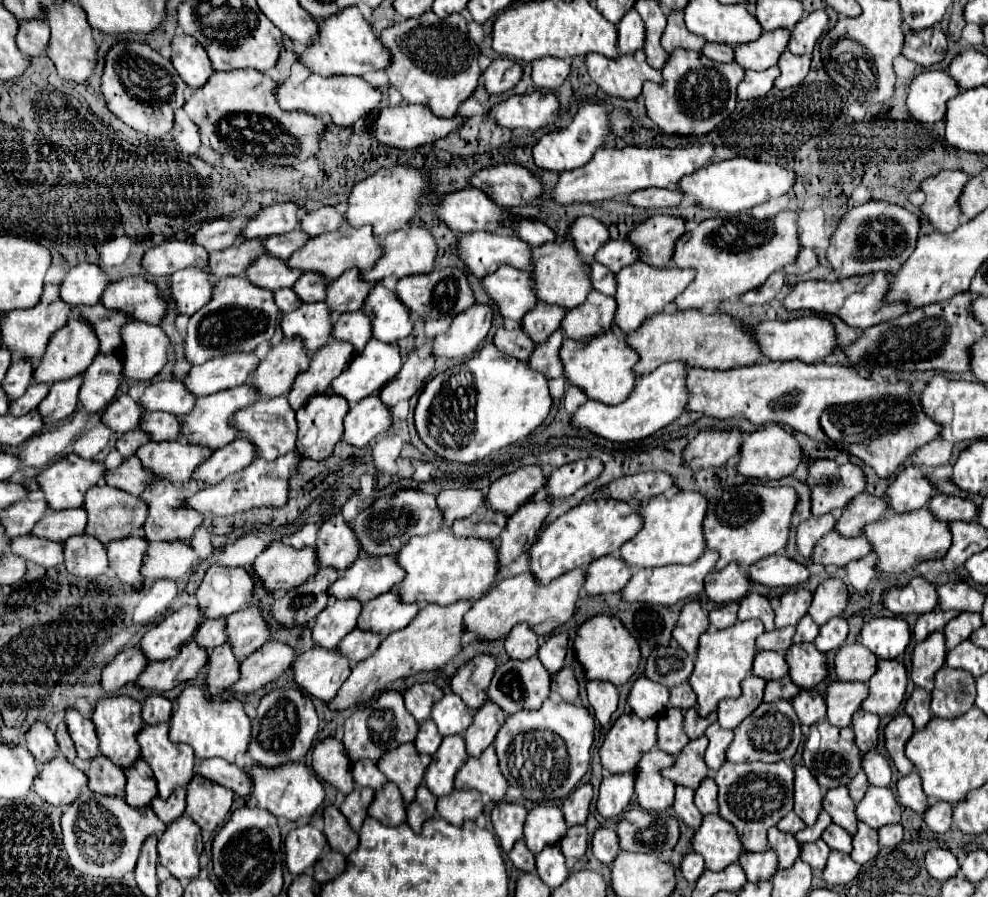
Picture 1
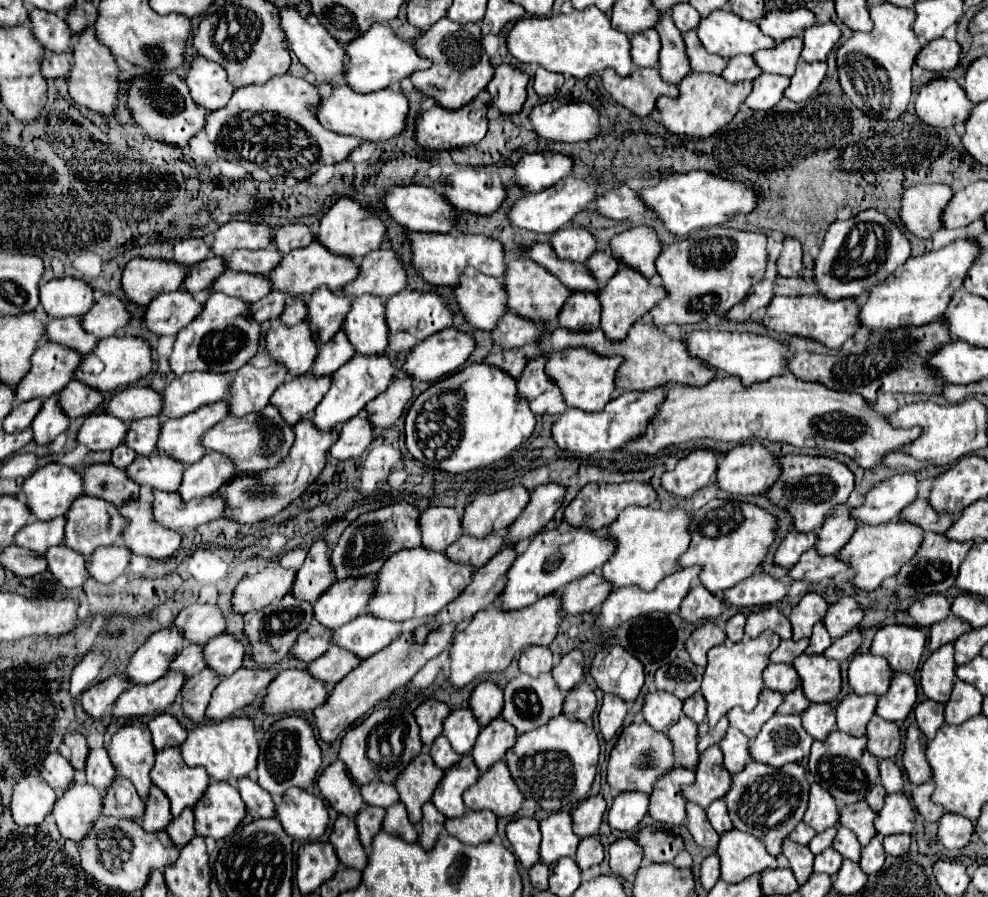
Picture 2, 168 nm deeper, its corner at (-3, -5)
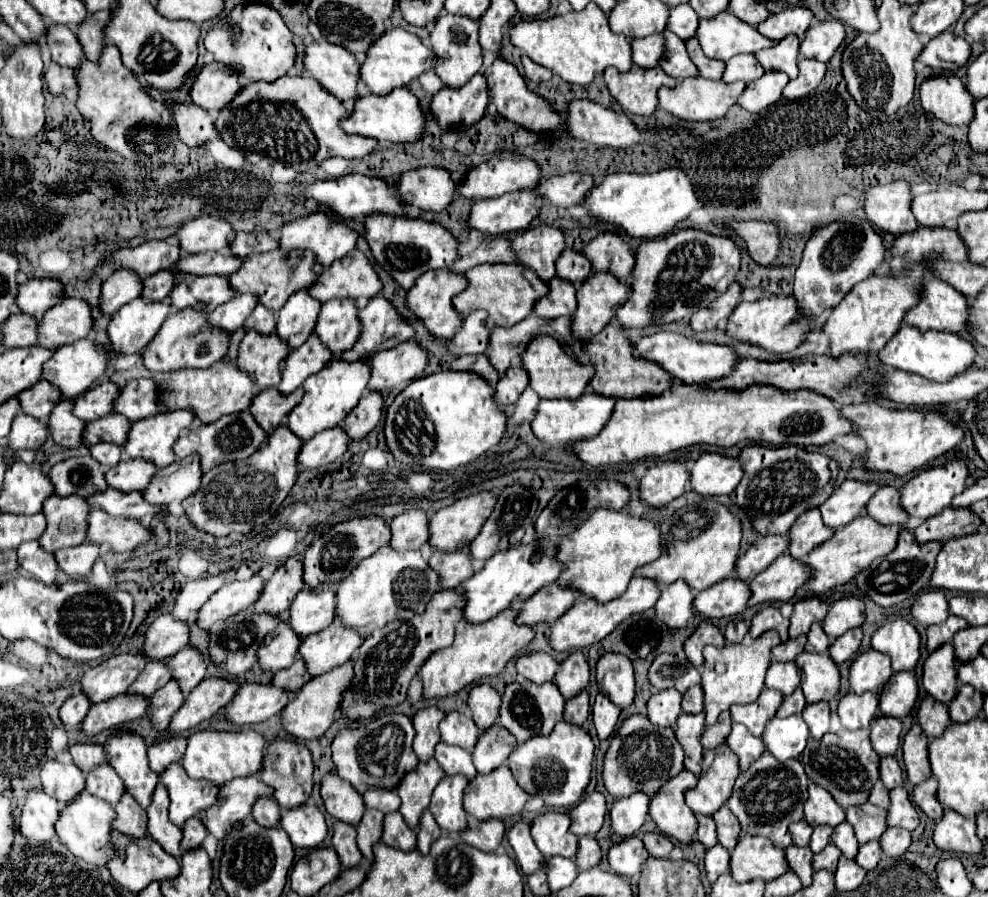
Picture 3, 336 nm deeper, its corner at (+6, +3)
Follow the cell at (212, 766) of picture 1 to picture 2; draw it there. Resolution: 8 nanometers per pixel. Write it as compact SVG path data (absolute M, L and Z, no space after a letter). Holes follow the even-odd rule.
M242 778L236 782L236 786L240 788L242 800L248 808L248 812L254 818L274 818L276 816L276 802L272 800L272 796L262 790L254 780L250 778Z

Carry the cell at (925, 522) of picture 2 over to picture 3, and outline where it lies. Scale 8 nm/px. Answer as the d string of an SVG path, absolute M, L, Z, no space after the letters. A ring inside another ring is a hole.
M883 486L873 500L867 504L867 514L873 516L881 524L907 524L909 516L901 512L901 502L899 502L899 490L893 486Z

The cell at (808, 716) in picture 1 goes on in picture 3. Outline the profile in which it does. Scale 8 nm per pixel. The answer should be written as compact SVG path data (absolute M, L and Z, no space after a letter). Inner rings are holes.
M827 702L807 704L801 716L805 724L809 726L809 732L815 740L821 740L821 736L829 730L829 704Z

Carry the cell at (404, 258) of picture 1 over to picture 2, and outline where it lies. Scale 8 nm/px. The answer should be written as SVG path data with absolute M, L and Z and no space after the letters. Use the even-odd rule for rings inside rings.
M380 248L366 254L358 266L358 276L340 292L346 298L374 294L390 298L406 288L406 272L392 250Z

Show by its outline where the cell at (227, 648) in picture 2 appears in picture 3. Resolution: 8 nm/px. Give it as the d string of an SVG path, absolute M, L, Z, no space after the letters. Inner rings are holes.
M187 646L169 658L169 668L173 670L173 678L179 680L181 690L187 696L205 678L207 658L195 646Z

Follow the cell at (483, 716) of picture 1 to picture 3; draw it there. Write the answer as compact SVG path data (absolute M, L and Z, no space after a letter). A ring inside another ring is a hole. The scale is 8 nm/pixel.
M495 724L489 732L481 732L477 748L473 750L473 762L479 774L489 774L493 768L507 762L507 756L517 746L517 740L507 728Z

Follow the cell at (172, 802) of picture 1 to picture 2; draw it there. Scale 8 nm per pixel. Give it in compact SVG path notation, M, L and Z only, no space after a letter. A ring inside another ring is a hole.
M186 810L186 812L182 812L182 816L174 818L174 820L170 822L168 834L170 834L172 842L174 842L178 848L186 846L186 844L196 836L196 832L194 832L194 814L192 814L192 810Z

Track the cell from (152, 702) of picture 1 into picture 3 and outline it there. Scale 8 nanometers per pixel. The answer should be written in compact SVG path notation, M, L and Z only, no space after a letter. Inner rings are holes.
M167 736L167 738L159 738L157 742L153 742L147 748L147 756L149 756L149 764L151 768L161 774L161 768L165 768L165 764L171 762L181 762L181 756L185 752L187 740L181 736Z

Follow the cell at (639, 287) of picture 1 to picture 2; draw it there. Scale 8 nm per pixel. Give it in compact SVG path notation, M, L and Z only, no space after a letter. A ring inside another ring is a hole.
M620 268L612 276L612 280L608 280L608 284L598 290L598 300L600 300L600 308L602 308L600 328L602 328L604 336L608 340L626 338L626 332L630 330L630 326L636 320L640 320L654 304L658 304L658 300L662 300L664 294L666 292L662 292L662 288L650 286L648 280L644 276L638 276L632 268Z

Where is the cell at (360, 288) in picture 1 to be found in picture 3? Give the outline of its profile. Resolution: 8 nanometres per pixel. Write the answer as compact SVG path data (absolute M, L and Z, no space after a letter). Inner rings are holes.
M295 292L279 310L275 332L283 340L287 340L291 348L299 348L313 334L317 312L321 312L321 304L317 304L317 300L309 296L309 292Z

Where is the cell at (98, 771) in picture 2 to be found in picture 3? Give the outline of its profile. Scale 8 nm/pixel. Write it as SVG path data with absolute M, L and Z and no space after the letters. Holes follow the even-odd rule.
M103 764L101 768L93 768L93 772L87 772L85 790L93 796L99 796L101 800L117 804L117 800L125 792L125 786L113 768L109 764Z

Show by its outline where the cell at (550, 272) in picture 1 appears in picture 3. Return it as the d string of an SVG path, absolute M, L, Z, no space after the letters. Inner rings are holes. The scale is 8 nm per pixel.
M479 264L479 266L467 270L465 276L467 276L467 280L469 280L469 288L463 290L461 294L457 294L457 296L453 298L453 304L455 304L457 312L463 314L463 316L467 316L469 312L479 310L479 308L487 310L487 312L489 312L489 320L487 320L489 328L493 328L493 326L513 326L513 324L517 324L519 320L523 320L525 316L529 316L529 314L533 312L533 304L537 304L537 300L539 300L541 296L549 294L547 282L541 280L541 278L537 276L537 272L529 272L529 268L517 268L517 264Z

